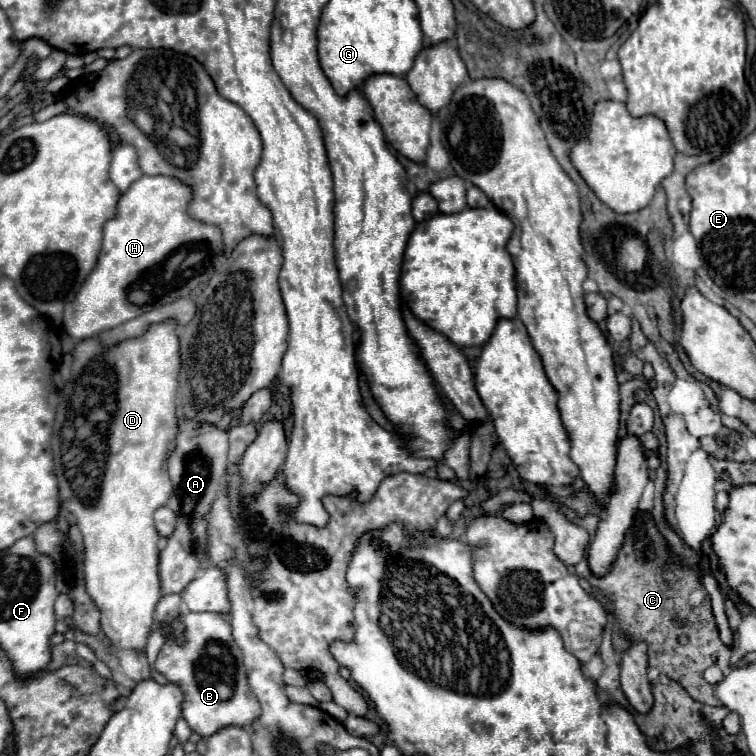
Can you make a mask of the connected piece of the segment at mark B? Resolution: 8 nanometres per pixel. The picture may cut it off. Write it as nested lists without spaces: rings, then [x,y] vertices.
[[[186,612],[180,616],[180,622],[184,624],[182,638],[168,636],[156,658],[154,670],[166,676],[168,682],[180,686],[184,694],[184,720],[204,738],[228,724],[248,726],[260,716],[260,704],[248,688],[242,650],[232,638],[230,622],[216,612]]]

